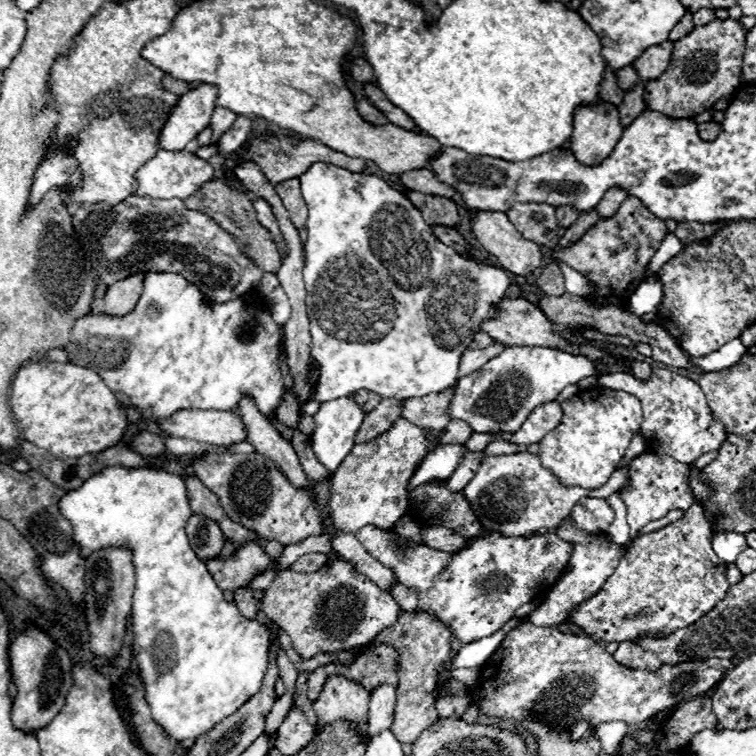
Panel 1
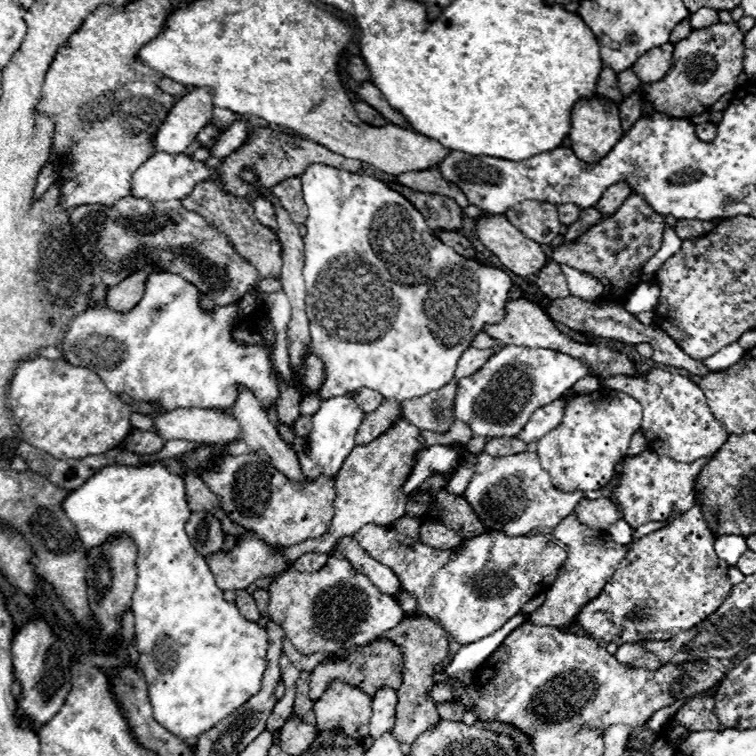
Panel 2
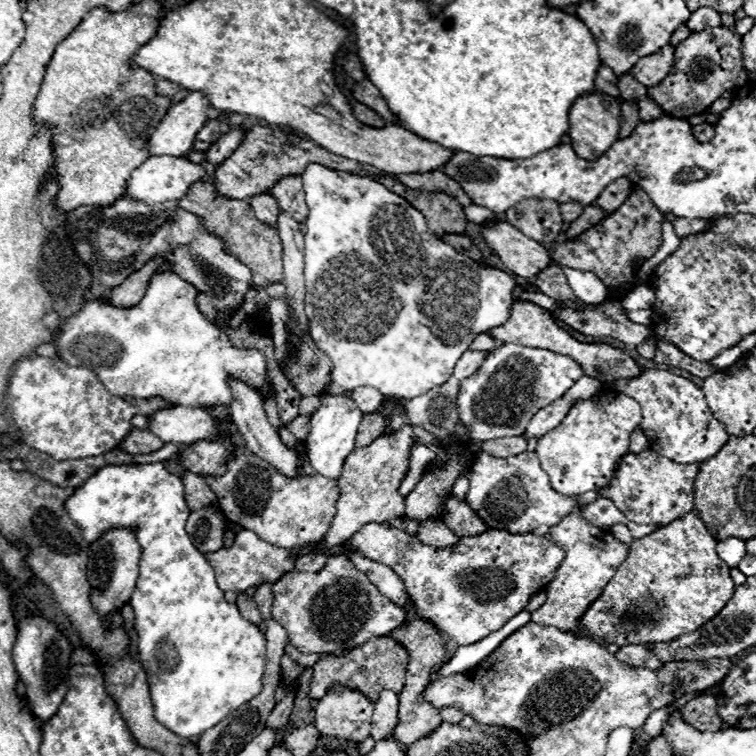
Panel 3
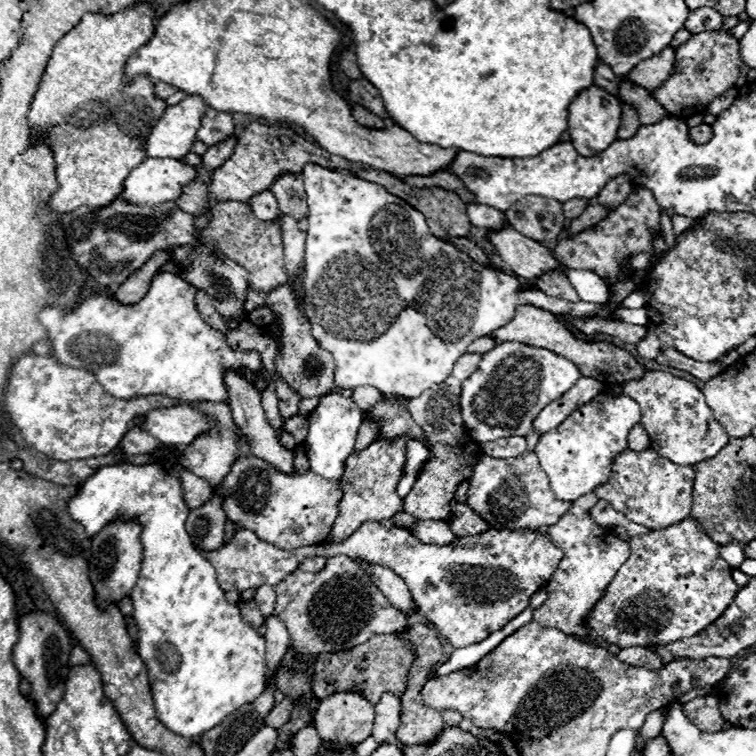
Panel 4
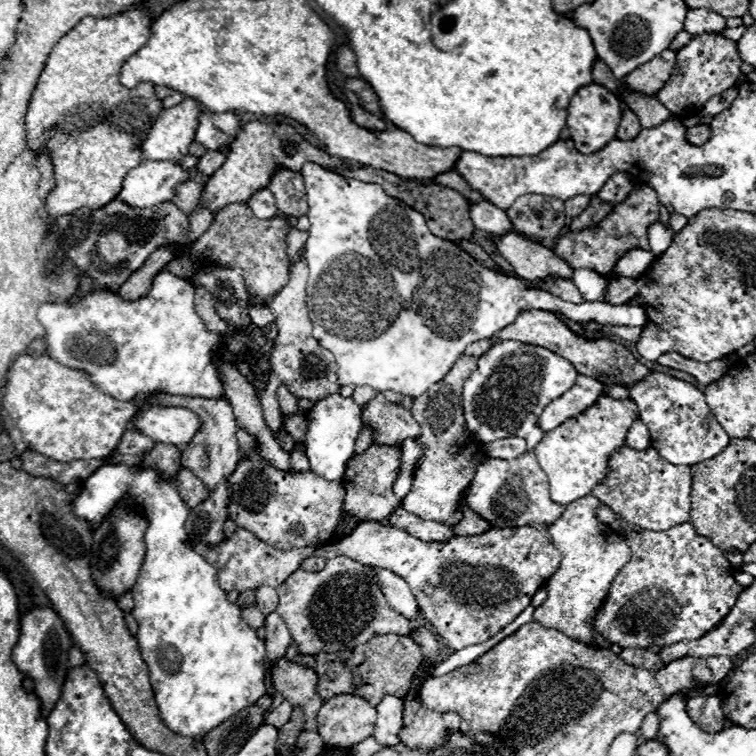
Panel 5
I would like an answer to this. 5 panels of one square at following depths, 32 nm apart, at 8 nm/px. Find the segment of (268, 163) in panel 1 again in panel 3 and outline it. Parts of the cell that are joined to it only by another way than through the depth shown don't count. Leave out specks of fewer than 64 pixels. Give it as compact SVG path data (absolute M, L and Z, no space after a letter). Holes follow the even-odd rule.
M252 126L246 132L242 144L234 150L234 154L230 158L226 158L216 168L214 184L216 184L218 192L224 194L224 196L238 198L238 200L248 200L256 194L262 194L264 190L270 190L284 176L302 174L304 168L312 162L328 166L328 168L336 168L336 170L346 170L346 172L358 172L358 168L360 168L360 162L342 158L338 154L332 154L326 148L314 144L312 140L302 140L296 134L282 132L282 130Z

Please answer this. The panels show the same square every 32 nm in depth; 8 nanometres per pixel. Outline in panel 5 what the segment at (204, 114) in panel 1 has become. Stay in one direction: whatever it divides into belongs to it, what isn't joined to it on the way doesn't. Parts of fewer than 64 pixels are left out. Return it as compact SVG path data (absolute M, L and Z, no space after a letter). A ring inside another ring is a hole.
M194 98L162 110L162 116L156 118L150 134L142 142L142 158L180 162L194 142L198 116L202 112L202 106Z

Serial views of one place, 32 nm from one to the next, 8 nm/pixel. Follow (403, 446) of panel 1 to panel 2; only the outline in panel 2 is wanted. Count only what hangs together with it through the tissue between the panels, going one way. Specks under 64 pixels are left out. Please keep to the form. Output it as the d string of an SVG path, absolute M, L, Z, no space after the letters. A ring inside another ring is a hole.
M398 422L398 426L392 426L370 444L354 446L346 462L342 464L342 470L334 478L334 488L336 488L336 498L332 502L334 518L328 534L324 534L322 538L310 538L302 544L284 548L286 562L292 564L294 560L298 560L302 554L308 552L328 554L334 548L334 542L344 534L346 536L354 534L366 524L390 528L394 520L402 518L406 514L406 502L408 502L408 496L402 494L402 486L412 472L412 466L416 462L416 452L422 448L426 446L420 436L420 430L410 422Z

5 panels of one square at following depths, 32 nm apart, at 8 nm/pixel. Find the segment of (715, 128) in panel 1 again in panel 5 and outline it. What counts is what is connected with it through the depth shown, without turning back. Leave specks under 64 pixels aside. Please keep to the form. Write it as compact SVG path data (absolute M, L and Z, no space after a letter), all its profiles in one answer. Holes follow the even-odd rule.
M700 124L700 126L688 128L686 136L688 136L688 142L692 142L692 144L696 144L696 146L698 146L698 144L704 144L704 142L708 142L708 138L710 138L710 126Z

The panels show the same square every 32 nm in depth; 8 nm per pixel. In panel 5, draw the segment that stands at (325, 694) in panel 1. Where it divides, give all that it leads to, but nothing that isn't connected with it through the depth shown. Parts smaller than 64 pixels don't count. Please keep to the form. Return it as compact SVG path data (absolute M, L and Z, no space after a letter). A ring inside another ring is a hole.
M354 694L326 698L316 714L318 734L334 746L354 746L372 736L376 708Z

